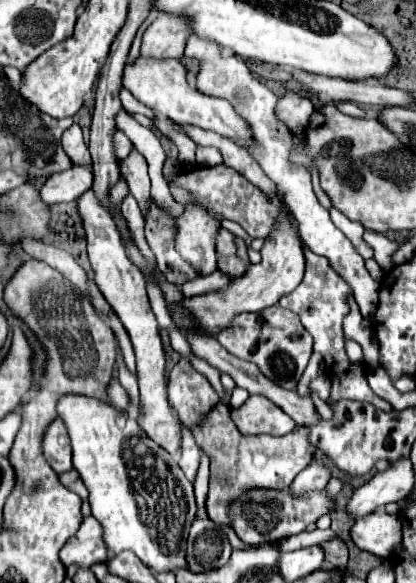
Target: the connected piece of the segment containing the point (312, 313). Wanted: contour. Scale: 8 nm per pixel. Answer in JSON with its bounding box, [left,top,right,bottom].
[278,250,392,412]

